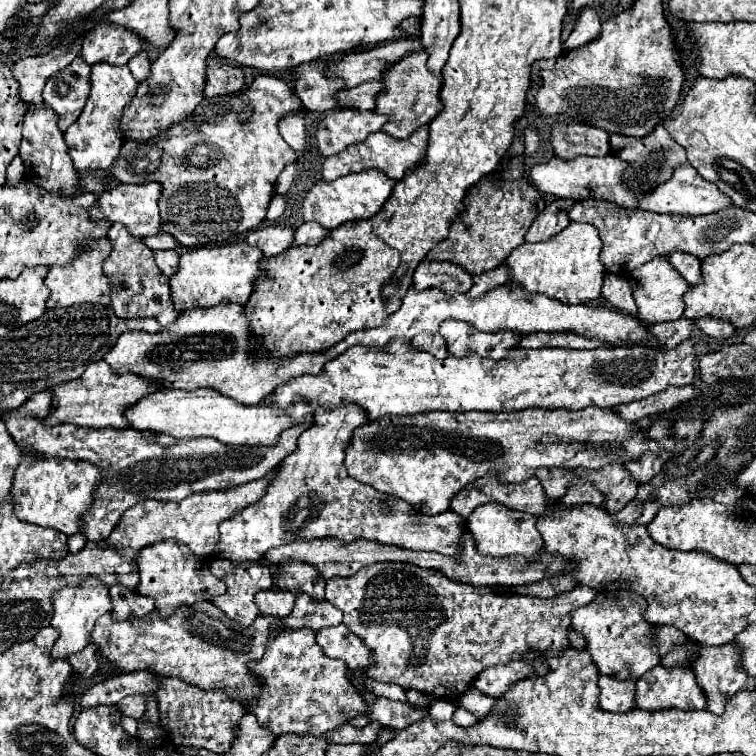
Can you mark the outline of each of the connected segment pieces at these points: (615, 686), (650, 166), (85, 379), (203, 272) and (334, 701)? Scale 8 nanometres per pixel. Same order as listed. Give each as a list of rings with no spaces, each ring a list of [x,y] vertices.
[[[599,675],[599,703],[605,711],[631,711],[635,707],[637,679],[615,679],[615,675]]]
[[[657,125],[653,133],[645,135],[645,137],[627,137],[627,135],[611,135],[609,137],[609,145],[611,145],[611,155],[619,157],[621,161],[627,163],[625,169],[625,179],[623,179],[623,187],[633,191],[635,195],[647,195],[649,191],[653,191],[655,187],[659,187],[661,183],[669,181],[673,171],[679,165],[687,163],[685,157],[685,149],[669,135],[669,131],[663,125]]]
[[[97,361],[97,363],[91,363],[81,377],[53,387],[51,415],[47,423],[53,423],[53,425],[73,423],[89,429],[103,429],[103,427],[127,429],[129,421],[125,417],[125,411],[133,407],[139,399],[161,389],[165,389],[165,385],[149,383],[147,379],[141,379],[141,375],[133,375],[133,373],[113,375],[113,371],[109,371],[109,365],[105,361]]]
[[[245,243],[225,245],[225,247],[201,247],[191,249],[181,255],[179,271],[169,279],[171,301],[177,311],[193,307],[213,307],[223,301],[245,305],[255,291],[255,281],[265,275],[265,269],[259,265],[265,255]]]
[[[275,623],[263,659],[251,663],[249,669],[265,679],[263,693],[253,705],[253,713],[257,715],[259,725],[271,731],[273,737],[283,737],[287,733],[295,733],[299,737],[323,737],[359,715],[367,715],[369,721],[377,721],[393,729],[405,729],[421,719],[421,713],[407,703],[375,699],[367,705],[367,701],[361,699],[357,689],[349,683],[345,663],[325,657],[321,647],[315,643],[315,633],[309,629],[287,633],[279,631],[279,623]]]

